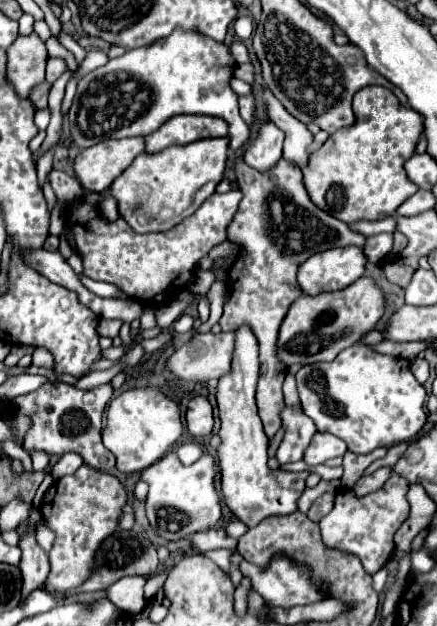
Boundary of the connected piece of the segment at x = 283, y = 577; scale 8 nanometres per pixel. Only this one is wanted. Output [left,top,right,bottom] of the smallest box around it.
[241,555,321,607]

